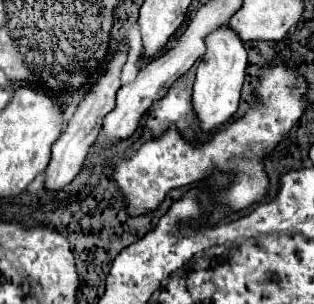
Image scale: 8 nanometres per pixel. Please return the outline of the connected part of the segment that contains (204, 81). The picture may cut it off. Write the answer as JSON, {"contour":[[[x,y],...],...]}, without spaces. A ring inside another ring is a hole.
{"contour":[[[221,25],[213,33],[209,33],[205,37],[205,45],[207,45],[207,51],[195,71],[197,77],[195,77],[195,87],[193,87],[193,107],[201,121],[201,129],[211,131],[227,123],[231,115],[237,111],[239,93],[245,81],[247,51],[239,35],[235,35],[235,31],[227,25]]]}

